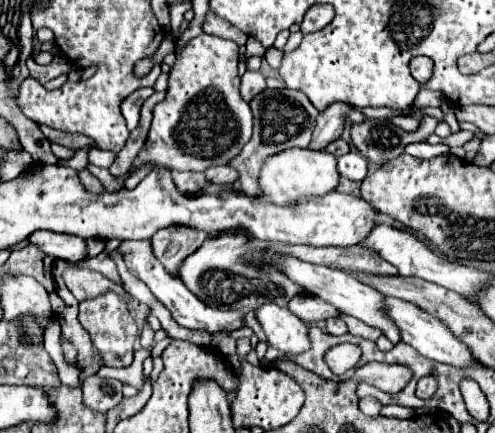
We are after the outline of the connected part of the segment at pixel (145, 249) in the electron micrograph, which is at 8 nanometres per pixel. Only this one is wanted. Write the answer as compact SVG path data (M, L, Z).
M125 240L119 246L125 264L129 268L131 274L135 274L139 280L143 280L149 290L155 294L155 298L173 314L173 318L185 326L185 328L193 328L193 330L205 330L205 332L231 332L231 330L239 330L243 326L243 312L241 310L215 310L211 306L207 306L205 302L201 302L191 290L187 290L187 286L183 286L181 280L171 278L171 274L167 274L167 270L163 270L163 266L159 266L159 260L153 256L151 250L151 242L149 240Z

